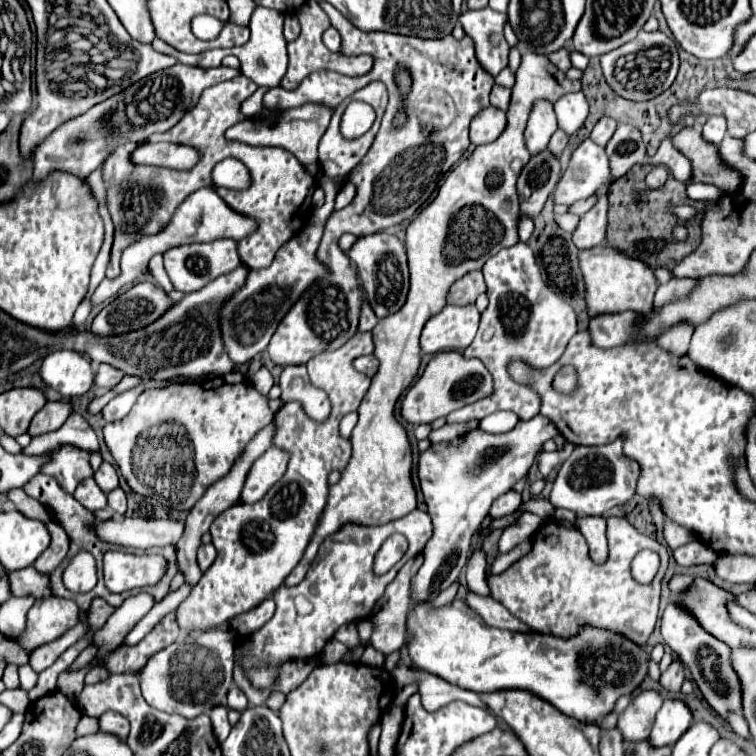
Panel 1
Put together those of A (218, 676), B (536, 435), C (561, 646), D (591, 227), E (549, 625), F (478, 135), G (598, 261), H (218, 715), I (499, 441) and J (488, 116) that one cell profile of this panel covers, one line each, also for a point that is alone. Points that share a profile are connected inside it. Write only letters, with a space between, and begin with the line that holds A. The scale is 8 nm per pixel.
A
B I
C
D
E
F J
G
H

